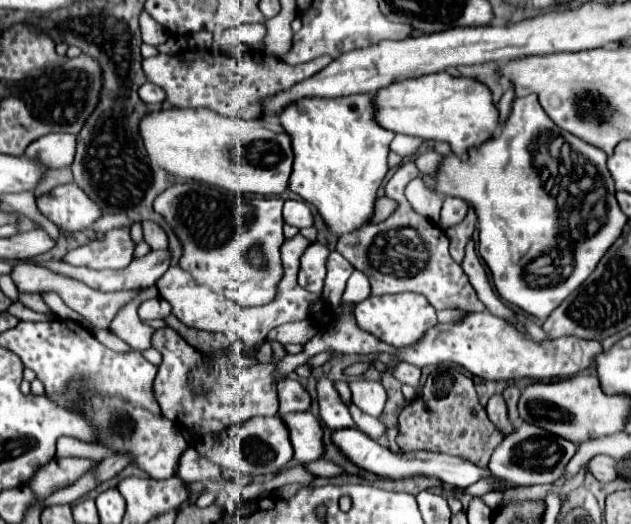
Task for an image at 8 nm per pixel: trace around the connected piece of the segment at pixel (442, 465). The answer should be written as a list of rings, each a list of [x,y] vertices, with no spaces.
[[[341,429],[333,433],[333,441],[335,445],[353,461],[357,463],[361,469],[373,471],[377,475],[385,475],[389,479],[405,479],[405,477],[415,477],[415,475],[429,475],[429,477],[437,477],[445,483],[451,483],[459,489],[469,487],[481,479],[493,479],[495,475],[489,469],[481,469],[461,457],[451,457],[451,455],[443,455],[443,453],[431,453],[431,451],[415,451],[415,453],[391,453],[389,449],[381,447],[377,441],[373,441],[371,437],[367,437],[365,433],[357,431],[357,429]]]

